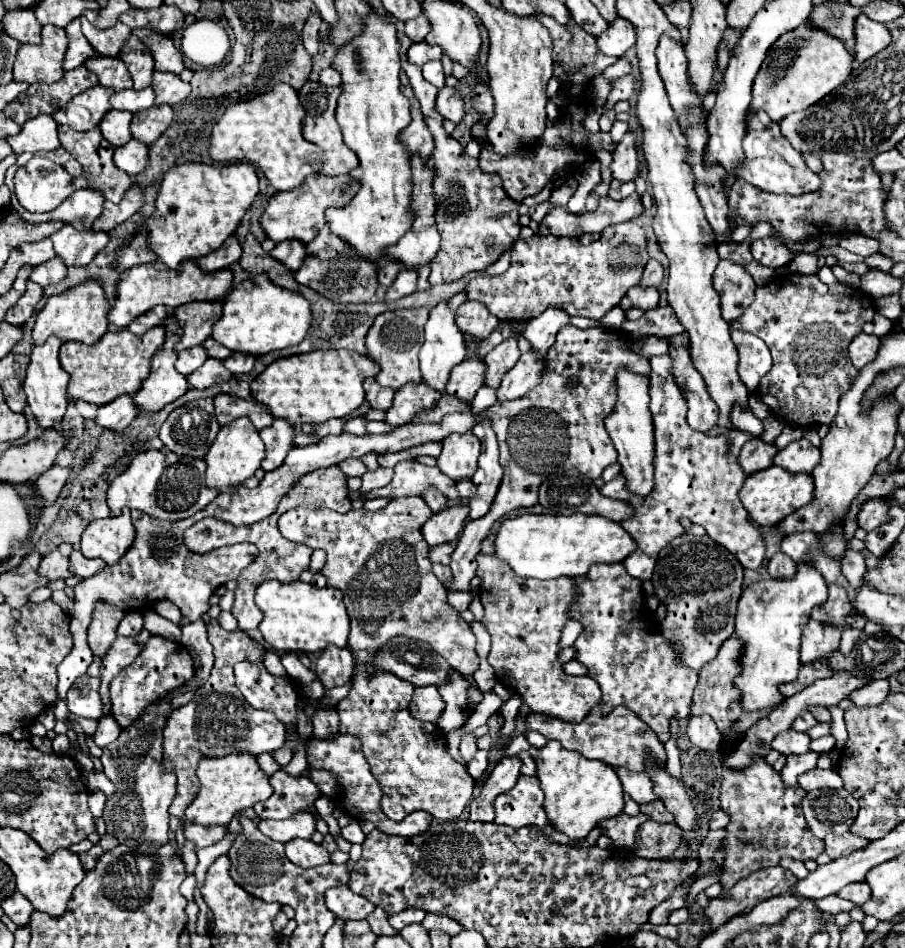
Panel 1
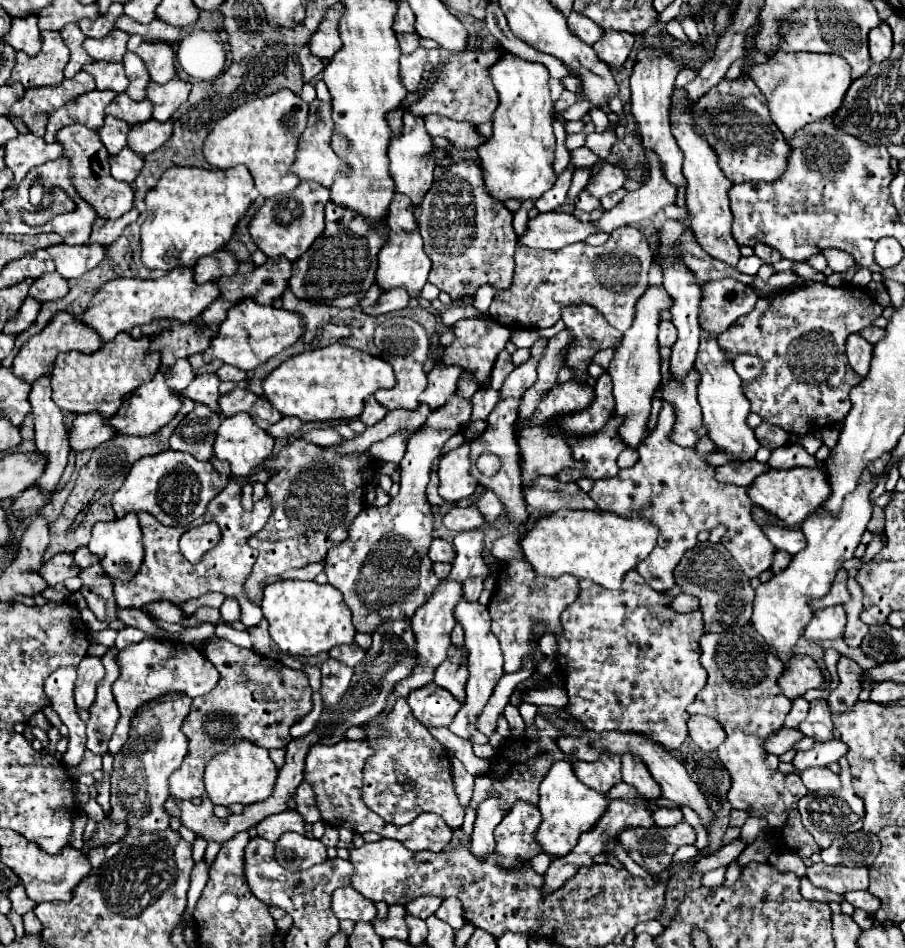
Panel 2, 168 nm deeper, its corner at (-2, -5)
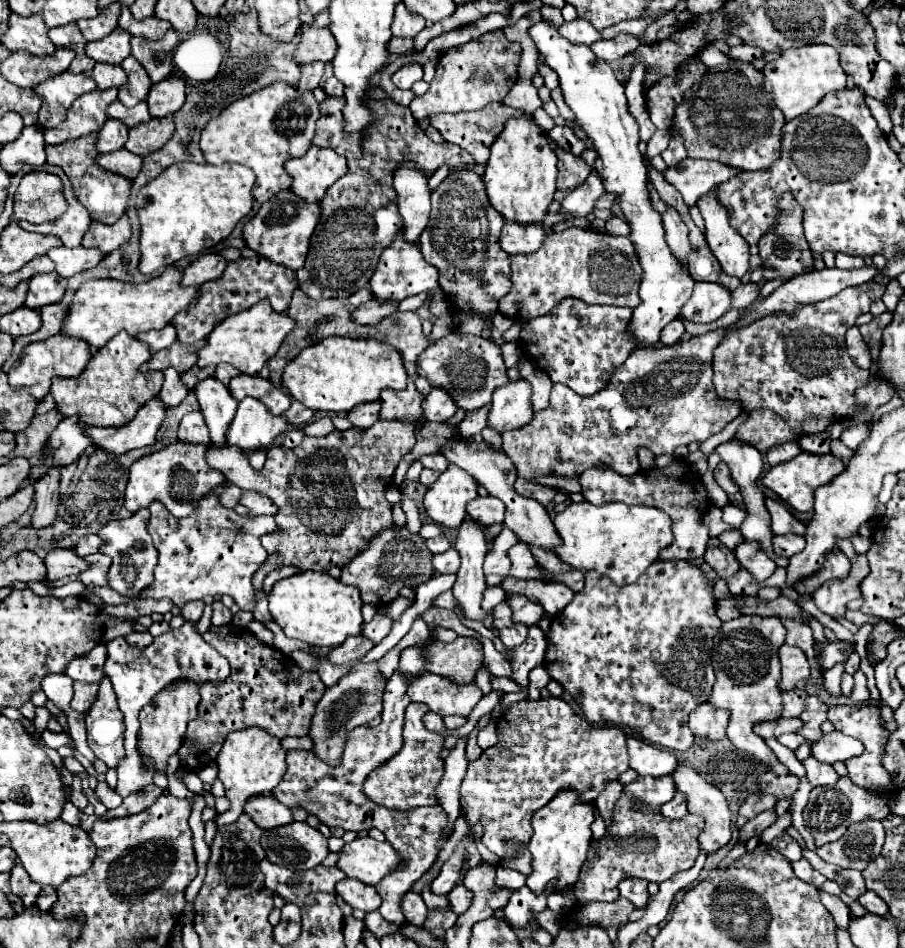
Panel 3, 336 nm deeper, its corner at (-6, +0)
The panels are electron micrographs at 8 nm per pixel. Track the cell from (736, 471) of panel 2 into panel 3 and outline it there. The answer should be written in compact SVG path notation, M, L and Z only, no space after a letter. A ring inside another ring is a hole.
M720 461L718 467L714 469L714 479L716 479L716 483L718 483L728 495L738 493L738 487L732 483L732 477L730 477L730 471L728 471L728 465L724 465L722 461Z

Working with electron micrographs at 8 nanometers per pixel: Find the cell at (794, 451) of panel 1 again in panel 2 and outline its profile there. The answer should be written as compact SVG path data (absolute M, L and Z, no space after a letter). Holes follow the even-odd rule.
M788 444L784 448L776 448L768 460L770 468L776 468L776 470L790 470L790 468L796 468L796 466L802 466L802 468L816 468L818 462L812 454L806 452L804 446L800 444Z

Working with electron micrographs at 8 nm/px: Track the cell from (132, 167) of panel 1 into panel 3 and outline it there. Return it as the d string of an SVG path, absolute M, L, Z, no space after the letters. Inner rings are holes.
M120 149L120 151L112 151L112 153L96 157L96 165L100 165L106 171L112 171L116 175L122 175L126 179L134 179L140 173L142 157L132 155L126 149Z

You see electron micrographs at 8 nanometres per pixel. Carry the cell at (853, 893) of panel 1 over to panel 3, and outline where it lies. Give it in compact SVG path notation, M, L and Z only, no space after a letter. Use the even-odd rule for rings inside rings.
M866 891L864 895L860 895L860 897L858 897L858 903L860 903L868 913L874 913L874 915L880 915L880 917L888 915L888 905L886 905L876 893L872 893L872 891Z

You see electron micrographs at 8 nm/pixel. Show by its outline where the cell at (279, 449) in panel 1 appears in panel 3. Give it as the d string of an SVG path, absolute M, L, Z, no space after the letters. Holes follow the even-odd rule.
M292 401L290 409L284 413L284 417L288 419L288 423L290 423L290 425L302 427L302 425L306 425L306 423L310 423L310 421L312 421L312 417L314 417L314 411L312 411L312 409L308 409L308 407L304 407L302 403L296 403L296 401Z

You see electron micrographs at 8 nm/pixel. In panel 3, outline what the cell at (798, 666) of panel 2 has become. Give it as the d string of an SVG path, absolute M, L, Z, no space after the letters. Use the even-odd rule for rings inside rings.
M782 645L780 647L780 665L782 665L782 675L780 675L780 689L788 691L792 687L802 687L804 681L810 677L810 663L804 655L802 649Z

